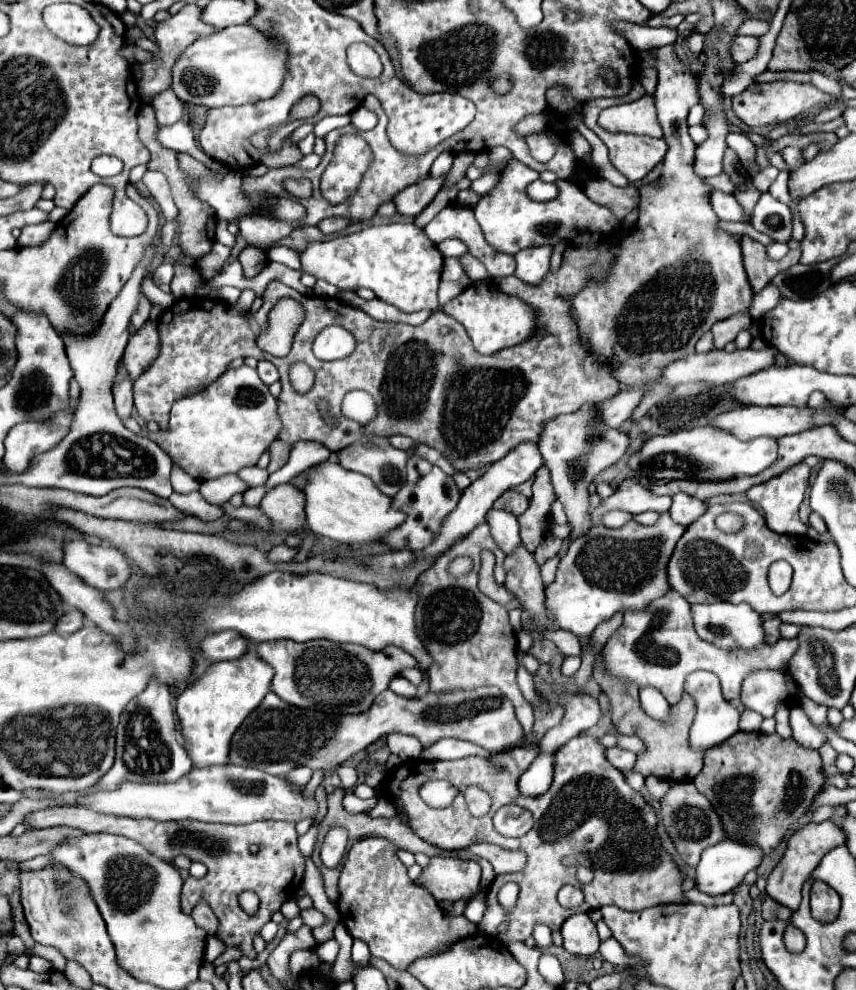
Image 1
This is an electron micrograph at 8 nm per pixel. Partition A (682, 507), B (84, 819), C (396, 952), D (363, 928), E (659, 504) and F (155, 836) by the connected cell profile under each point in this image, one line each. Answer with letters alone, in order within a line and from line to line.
A
B F
C D
E

